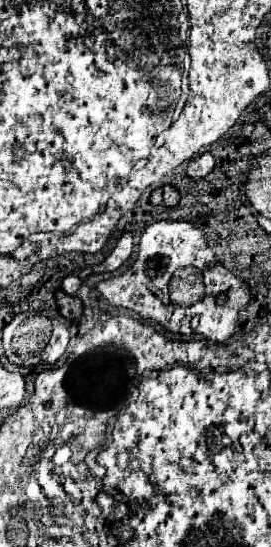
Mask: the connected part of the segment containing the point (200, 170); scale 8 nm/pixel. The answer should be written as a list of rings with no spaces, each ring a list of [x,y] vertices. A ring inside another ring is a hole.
[[[203,153],[199,157],[195,157],[189,167],[187,167],[187,175],[193,177],[193,179],[199,179],[199,177],[205,177],[215,165],[215,157],[211,153]]]

